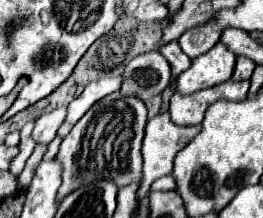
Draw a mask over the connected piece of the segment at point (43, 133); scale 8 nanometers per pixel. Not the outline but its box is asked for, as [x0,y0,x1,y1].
[33,108,67,144]

